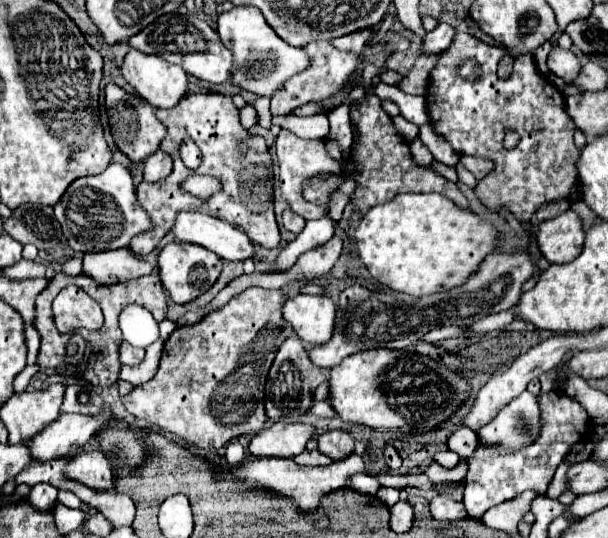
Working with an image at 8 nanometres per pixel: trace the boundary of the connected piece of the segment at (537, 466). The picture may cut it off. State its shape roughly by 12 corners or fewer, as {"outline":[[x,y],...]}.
{"outline":[[542,394],[542,432],[518,452],[478,446],[462,500],[470,518],[524,490],[546,494],[586,410]]}

